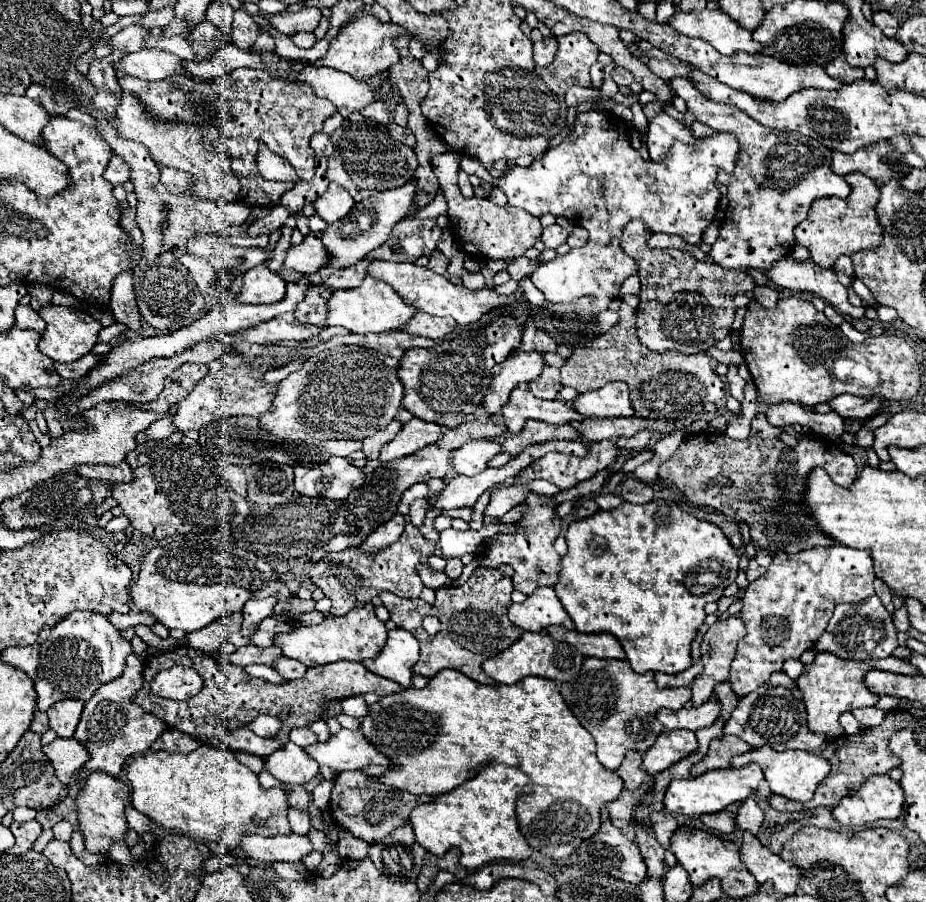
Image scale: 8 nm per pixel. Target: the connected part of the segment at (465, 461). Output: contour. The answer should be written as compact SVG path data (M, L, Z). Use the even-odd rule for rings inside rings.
M469 441L453 451L451 465L459 475L477 475L487 467L487 461L501 451L493 441Z

